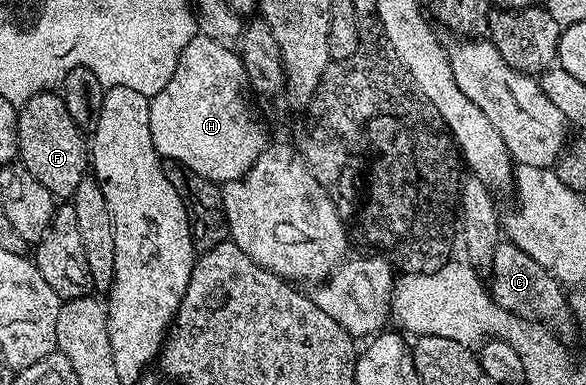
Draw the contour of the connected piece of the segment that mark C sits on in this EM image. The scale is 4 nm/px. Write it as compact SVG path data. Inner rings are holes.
M509 241L500 242L491 258L489 270L489 295L495 300L500 311L512 311L514 315L519 315L523 319L542 321L547 325L563 323L569 319L569 299L566 294L563 296L564 288L548 271L541 269L537 261L533 261L529 253L517 249L517 245Z

